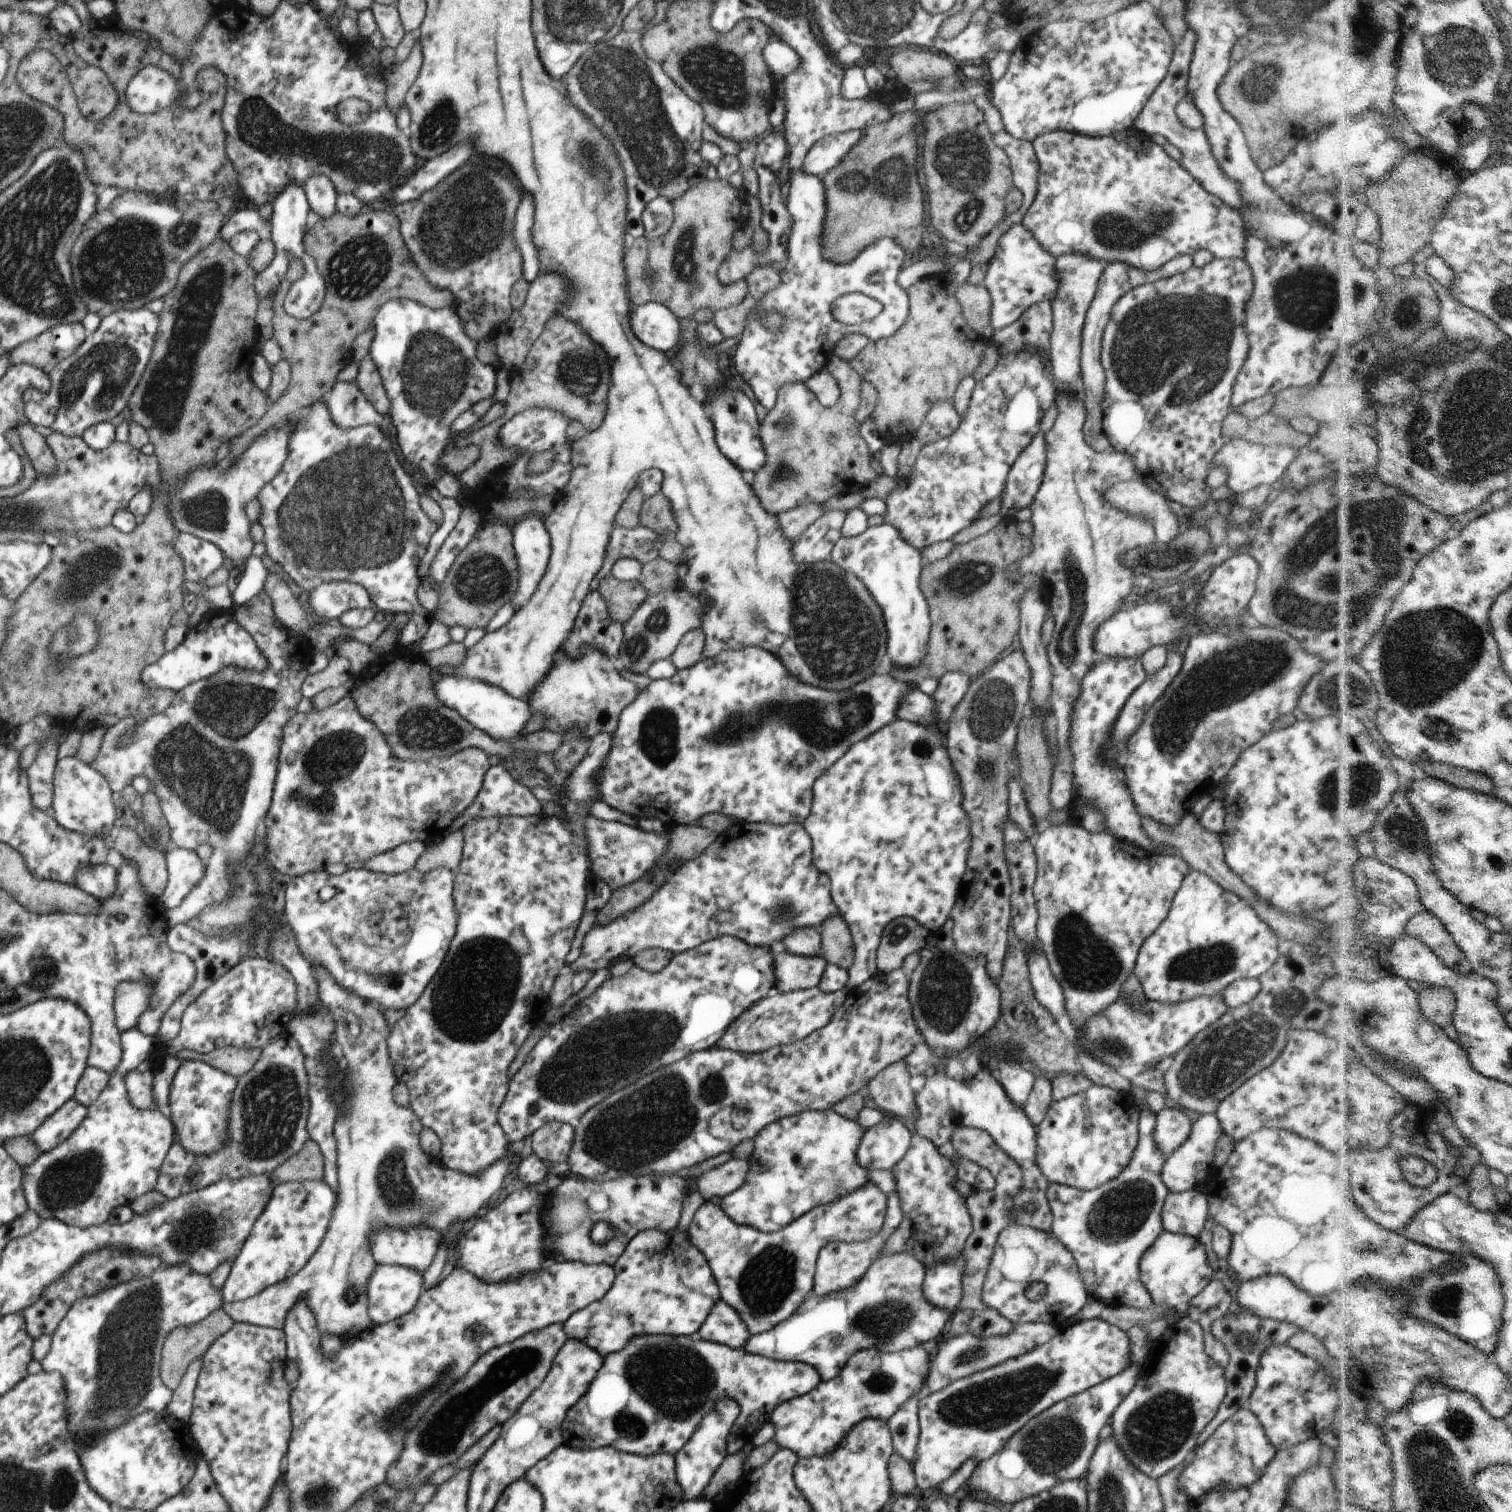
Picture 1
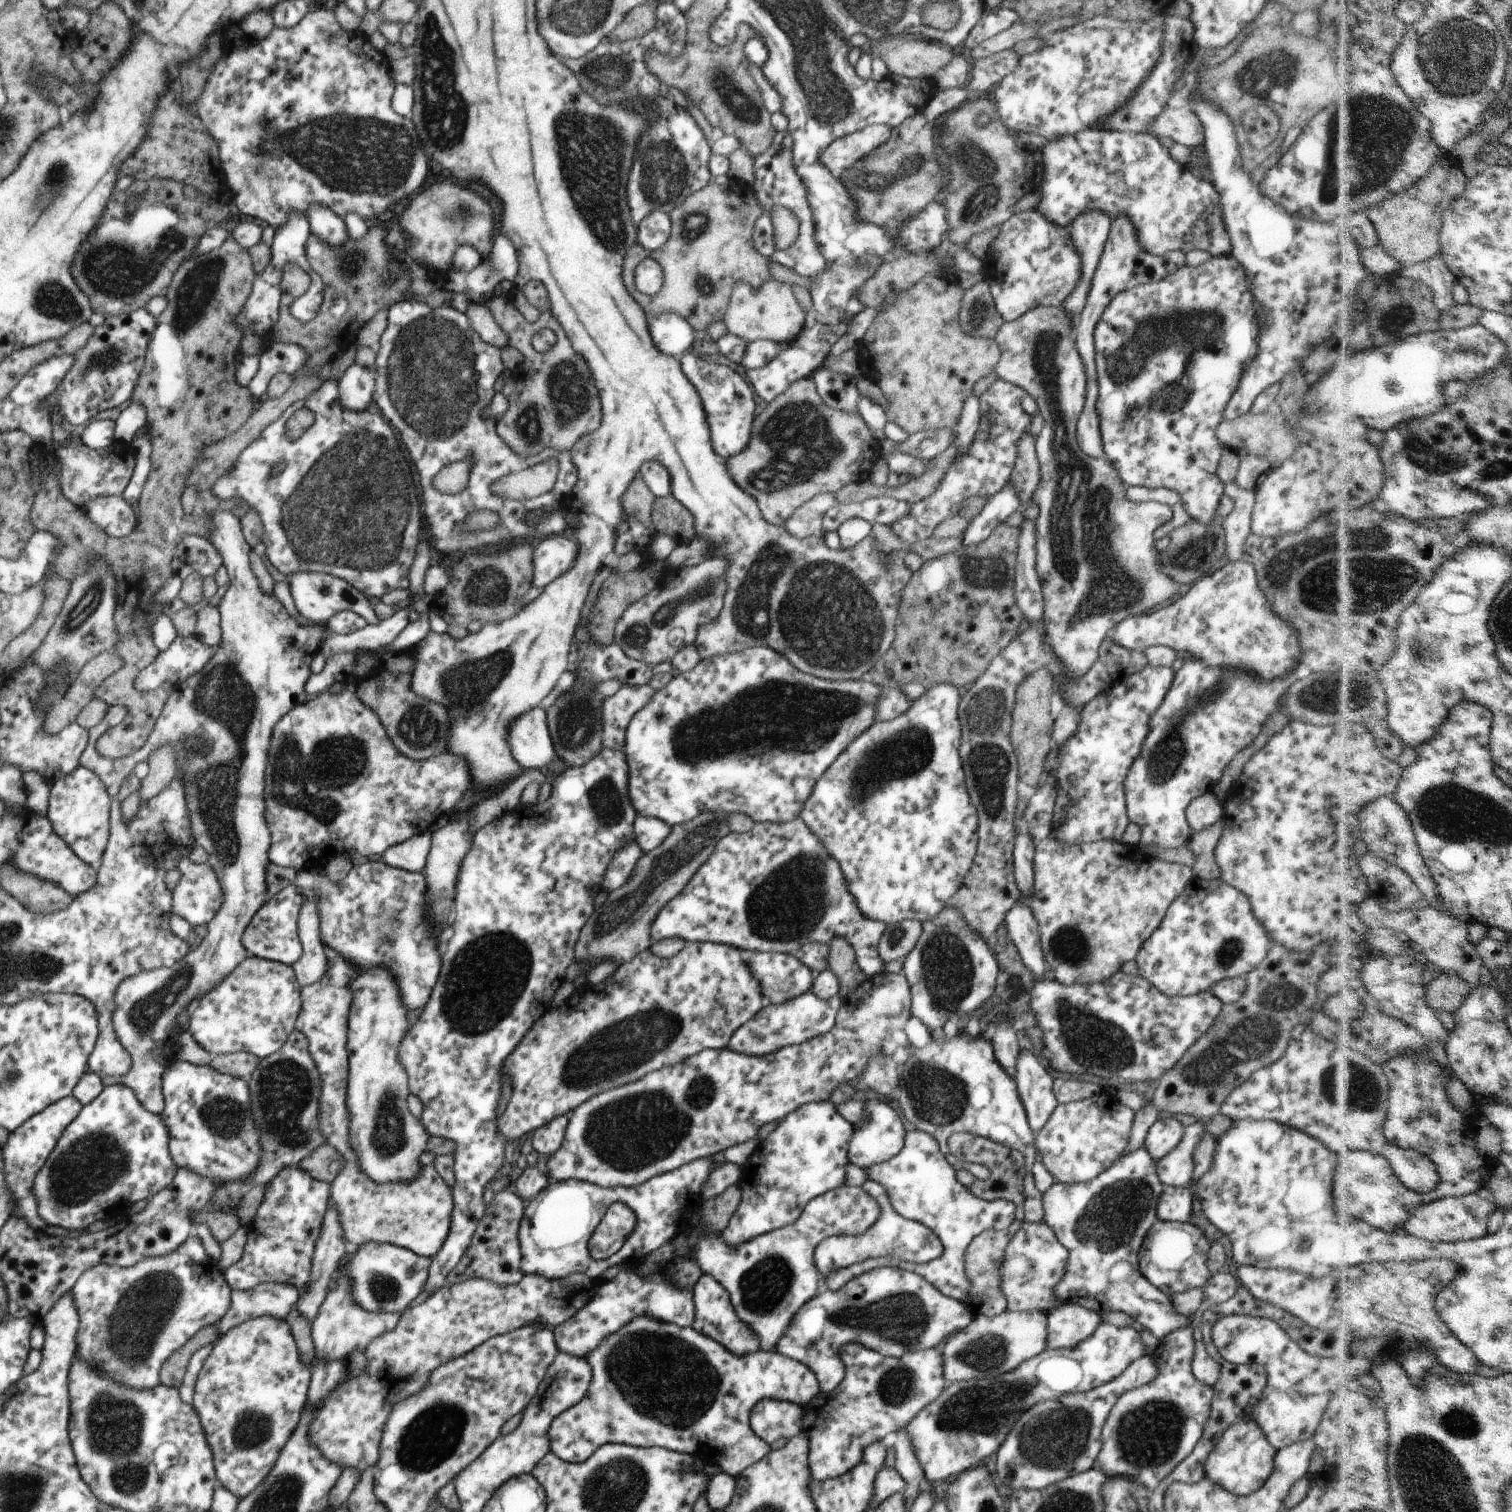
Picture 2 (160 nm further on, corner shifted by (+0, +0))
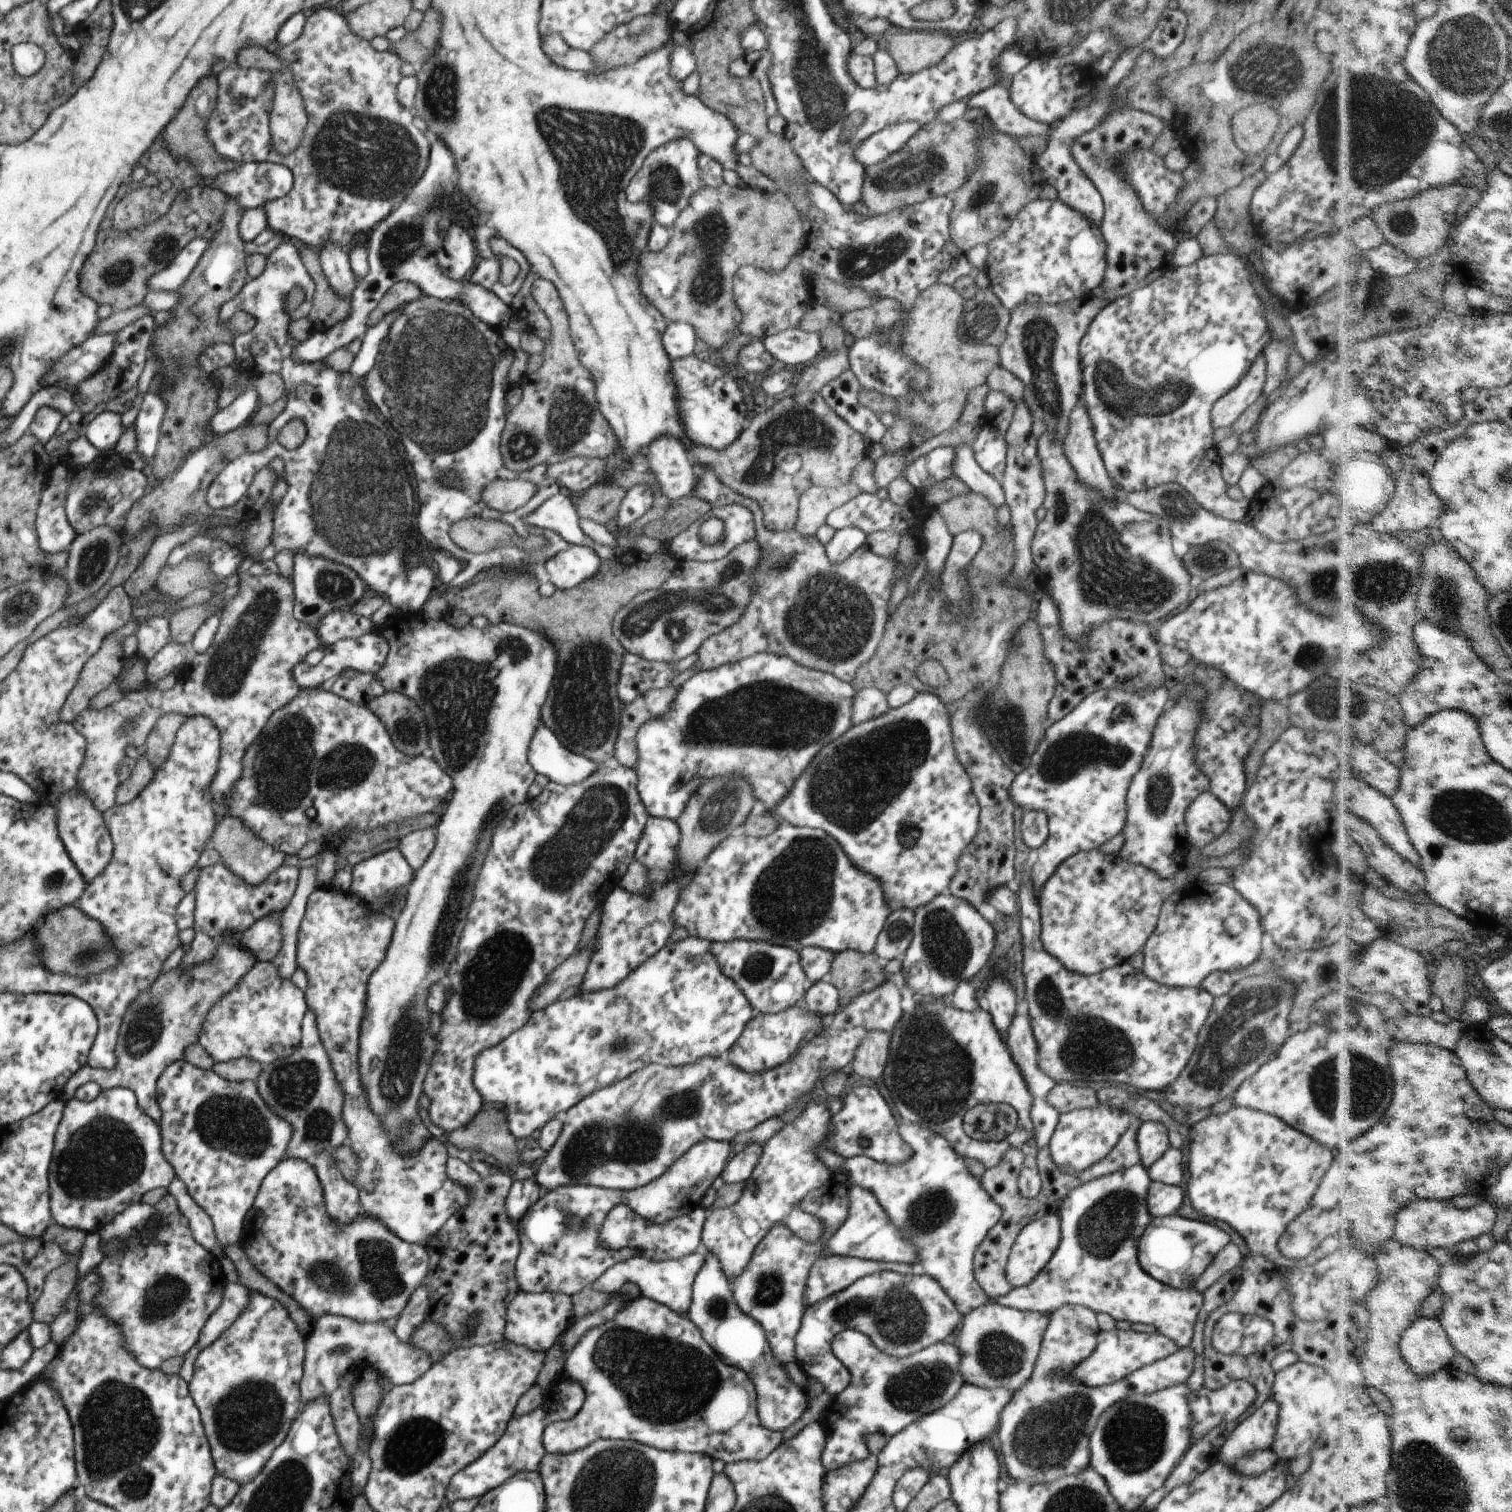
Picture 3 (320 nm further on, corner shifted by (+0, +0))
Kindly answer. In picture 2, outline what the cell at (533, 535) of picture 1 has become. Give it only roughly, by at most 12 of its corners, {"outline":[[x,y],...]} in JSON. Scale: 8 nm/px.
{"outline":[[567,534],[533,543],[532,586],[544,588],[576,563]]}

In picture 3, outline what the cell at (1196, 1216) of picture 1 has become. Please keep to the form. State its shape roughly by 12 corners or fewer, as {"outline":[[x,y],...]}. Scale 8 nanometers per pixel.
{"outline":[[1151,1181],[1146,1190],[1147,1212],[1170,1215],[1183,1202],[1178,1186]]}

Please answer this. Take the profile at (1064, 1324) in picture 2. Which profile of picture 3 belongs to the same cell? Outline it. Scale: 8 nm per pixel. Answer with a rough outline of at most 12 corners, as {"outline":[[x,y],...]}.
{"outline":[[1095,1313],[1050,1314],[1028,1381],[998,1412],[1003,1472],[1030,1484],[1088,1466],[1098,1416],[1184,1384],[1191,1348],[1088,1387]]}

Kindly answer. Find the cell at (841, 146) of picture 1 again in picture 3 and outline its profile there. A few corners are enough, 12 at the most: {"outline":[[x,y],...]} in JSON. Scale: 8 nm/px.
{"outline":[[889,125],[862,140],[852,155],[863,166],[896,153],[921,125]]}

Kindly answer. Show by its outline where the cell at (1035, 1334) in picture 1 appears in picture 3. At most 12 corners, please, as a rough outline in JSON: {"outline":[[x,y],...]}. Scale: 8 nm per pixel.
{"outline":[[987,1303],[963,1316],[964,1382],[1021,1388],[1050,1314]]}

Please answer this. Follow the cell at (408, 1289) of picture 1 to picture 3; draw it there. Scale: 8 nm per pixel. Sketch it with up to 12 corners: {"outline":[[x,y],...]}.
{"outline":[[312,1164],[260,1182],[238,1244],[321,1315],[397,1317],[423,1245],[325,1214]]}

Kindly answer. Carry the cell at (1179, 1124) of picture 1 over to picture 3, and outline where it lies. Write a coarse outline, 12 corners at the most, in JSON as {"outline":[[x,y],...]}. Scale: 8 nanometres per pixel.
{"outline":[[1141,1121],[1139,1164],[1148,1169],[1170,1146],[1160,1122]]}

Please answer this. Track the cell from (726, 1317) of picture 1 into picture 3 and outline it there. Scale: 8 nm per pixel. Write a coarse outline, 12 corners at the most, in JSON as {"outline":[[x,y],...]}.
{"outline":[[704,1250],[686,1316],[725,1364],[749,1376],[761,1426],[782,1432],[807,1398],[739,1310]]}

